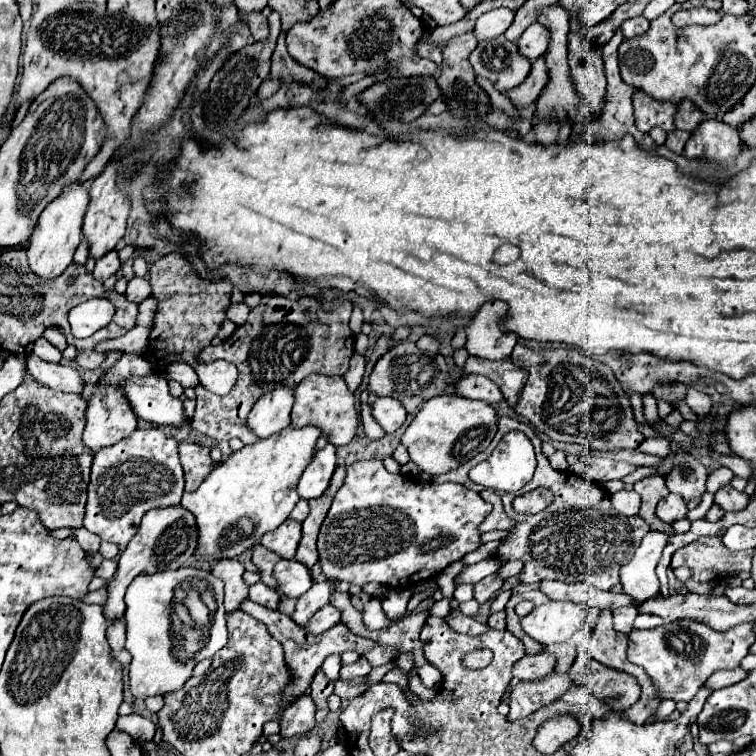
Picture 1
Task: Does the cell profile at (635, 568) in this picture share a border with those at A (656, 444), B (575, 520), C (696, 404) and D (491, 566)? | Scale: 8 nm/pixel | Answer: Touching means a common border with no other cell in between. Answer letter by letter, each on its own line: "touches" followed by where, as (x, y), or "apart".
A: apart
B: touches (636, 549)
C: apart
D: apart

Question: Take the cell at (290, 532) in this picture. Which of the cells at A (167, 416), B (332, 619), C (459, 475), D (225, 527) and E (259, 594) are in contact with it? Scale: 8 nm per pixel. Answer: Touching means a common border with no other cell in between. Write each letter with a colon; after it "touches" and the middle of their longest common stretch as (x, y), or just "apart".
A: apart
B: apart
C: apart
D: touches (273, 530)
E: apart

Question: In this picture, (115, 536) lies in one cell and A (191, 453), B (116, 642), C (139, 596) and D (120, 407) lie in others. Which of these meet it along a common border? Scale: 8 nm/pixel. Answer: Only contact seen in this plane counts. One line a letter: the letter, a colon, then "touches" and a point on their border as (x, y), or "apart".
A: touches (181, 465)
B: apart
C: apart
D: touches (116, 442)

